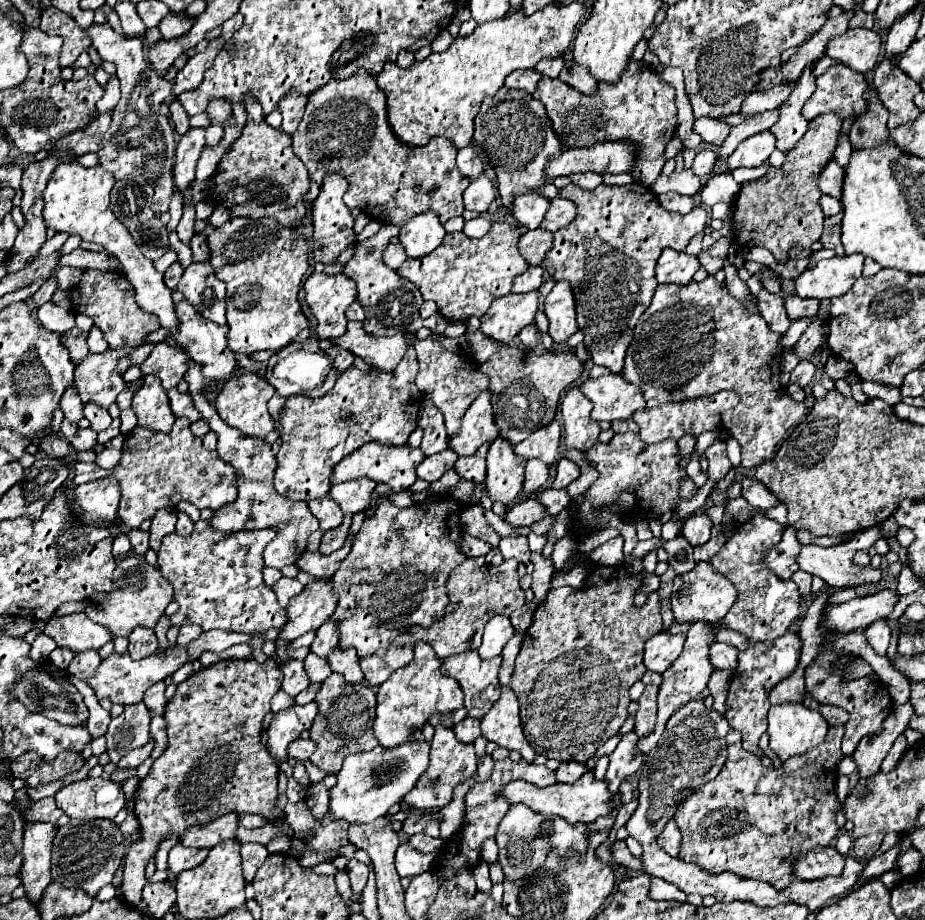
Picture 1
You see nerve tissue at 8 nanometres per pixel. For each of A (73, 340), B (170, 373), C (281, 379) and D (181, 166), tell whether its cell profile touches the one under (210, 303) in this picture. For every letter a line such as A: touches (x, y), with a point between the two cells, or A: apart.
A: apart
B: apart
C: apart
D: apart

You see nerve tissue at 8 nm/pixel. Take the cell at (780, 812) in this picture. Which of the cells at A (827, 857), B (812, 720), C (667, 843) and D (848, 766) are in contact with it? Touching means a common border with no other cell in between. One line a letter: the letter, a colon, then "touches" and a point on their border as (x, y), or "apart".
A: touches (805, 853)
B: touches (816, 745)
C: touches (681, 835)
D: touches (838, 763)

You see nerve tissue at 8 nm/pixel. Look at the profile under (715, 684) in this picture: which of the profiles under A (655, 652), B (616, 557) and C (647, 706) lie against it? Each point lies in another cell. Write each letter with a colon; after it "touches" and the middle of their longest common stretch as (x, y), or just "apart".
A: apart
B: apart
C: apart

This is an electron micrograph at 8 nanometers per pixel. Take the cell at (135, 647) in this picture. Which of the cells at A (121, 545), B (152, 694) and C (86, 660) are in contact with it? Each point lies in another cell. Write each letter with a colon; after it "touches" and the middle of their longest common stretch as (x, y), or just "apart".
A: apart
B: apart
C: apart

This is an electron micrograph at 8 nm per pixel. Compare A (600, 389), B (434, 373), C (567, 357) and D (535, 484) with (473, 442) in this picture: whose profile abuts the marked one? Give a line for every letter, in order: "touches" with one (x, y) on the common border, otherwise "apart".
A: apart
B: touches (464, 414)
C: touches (493, 412)
D: apart

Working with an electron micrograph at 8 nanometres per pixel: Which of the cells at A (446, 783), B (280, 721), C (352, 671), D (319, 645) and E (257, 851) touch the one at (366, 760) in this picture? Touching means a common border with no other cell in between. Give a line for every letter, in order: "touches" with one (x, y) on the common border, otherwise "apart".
A: touches (422, 775)
B: apart
C: apart
D: apart
E: apart

